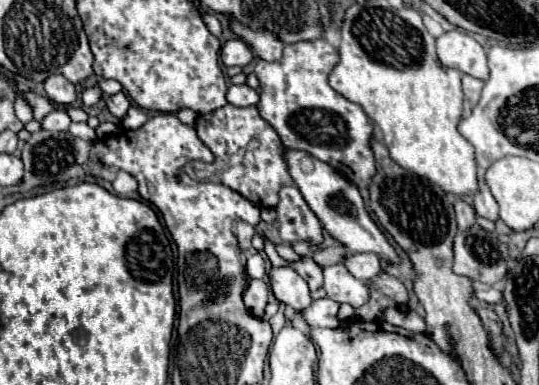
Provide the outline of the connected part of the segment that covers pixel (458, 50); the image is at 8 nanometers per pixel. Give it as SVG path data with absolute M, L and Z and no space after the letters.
M451 30L437 38L439 62L447 68L457 68L461 74L469 74L479 80L489 78L487 54L483 46L471 38L465 30Z

